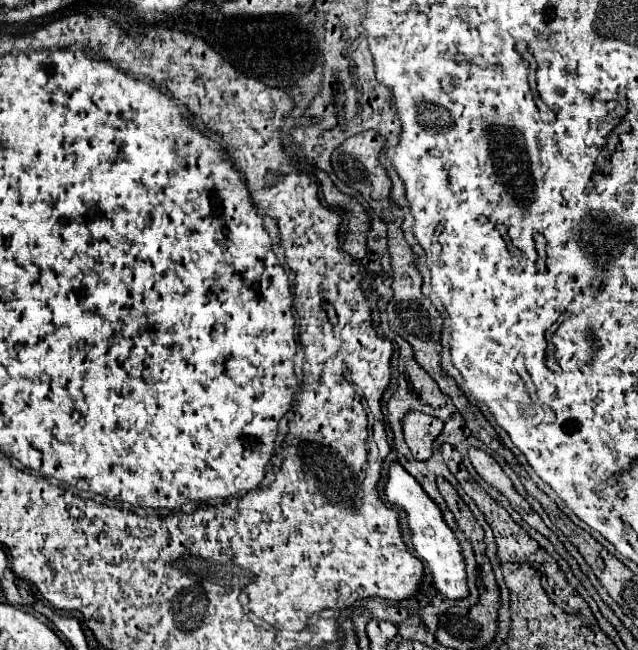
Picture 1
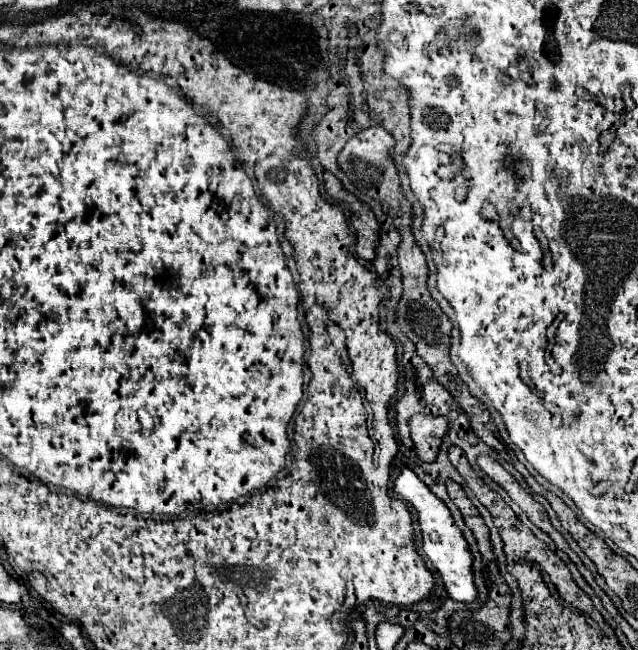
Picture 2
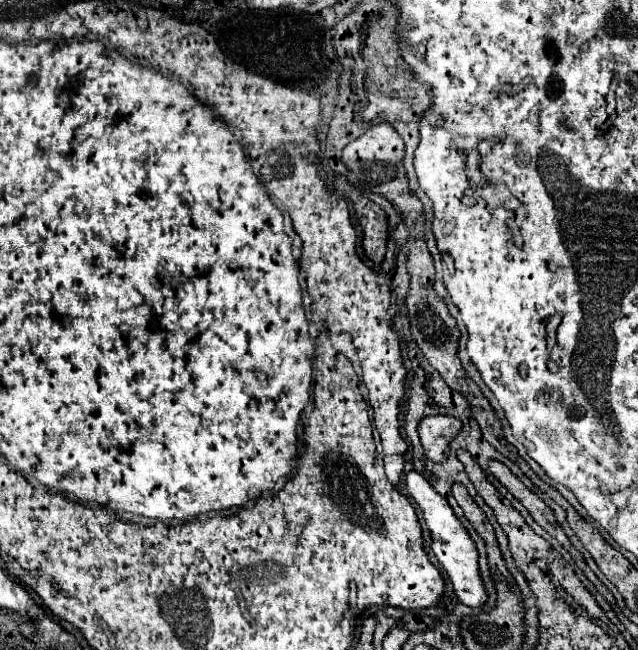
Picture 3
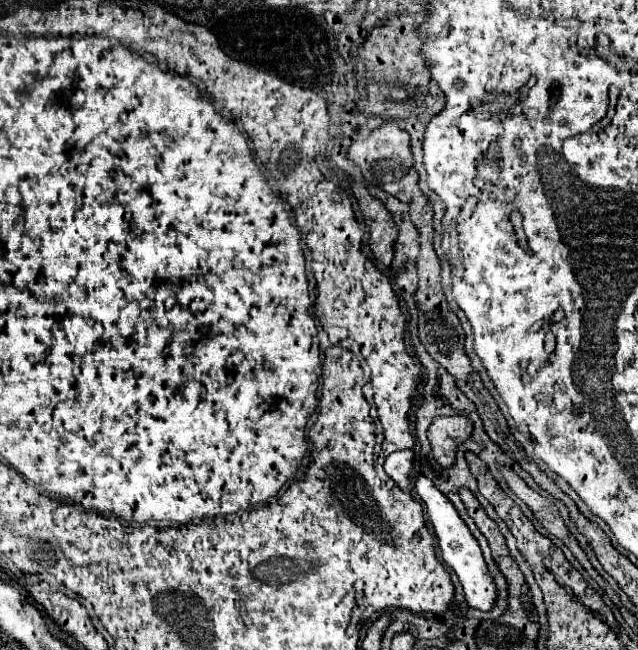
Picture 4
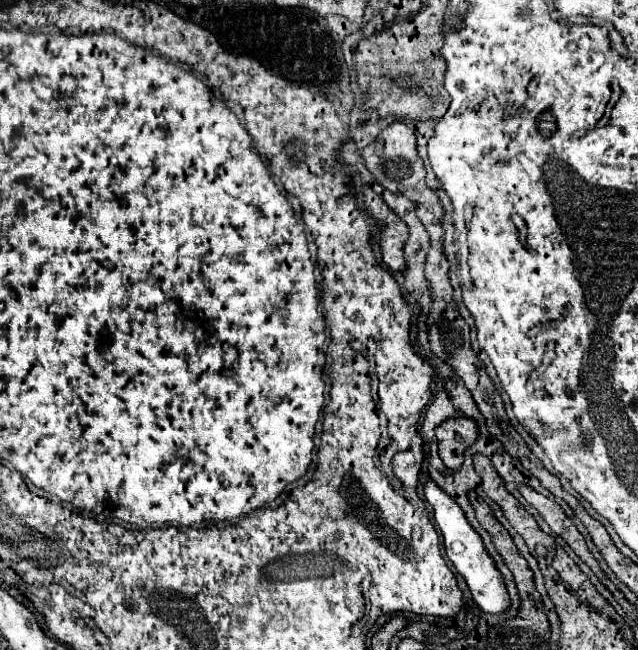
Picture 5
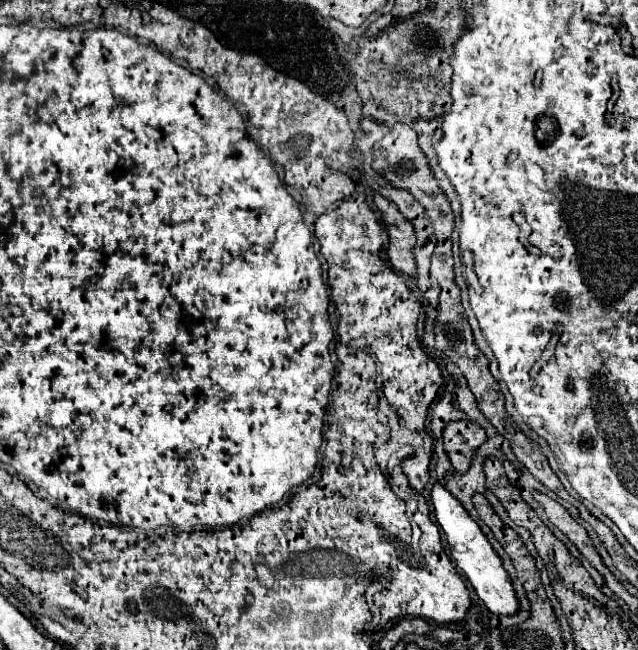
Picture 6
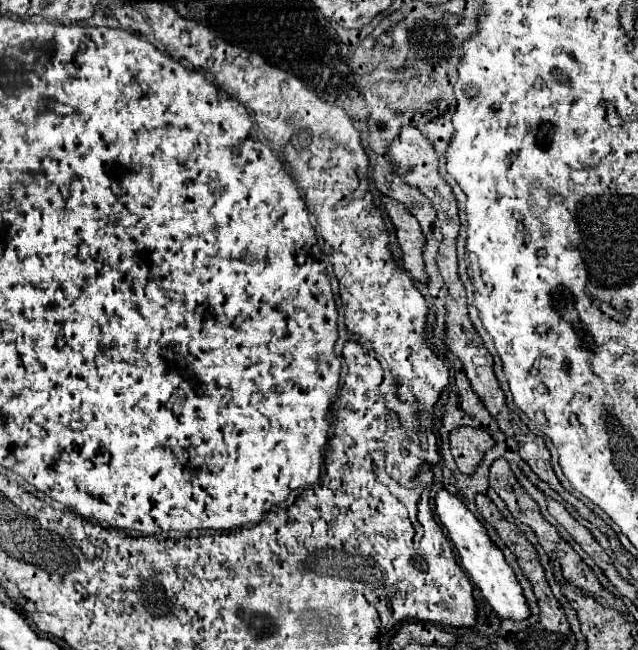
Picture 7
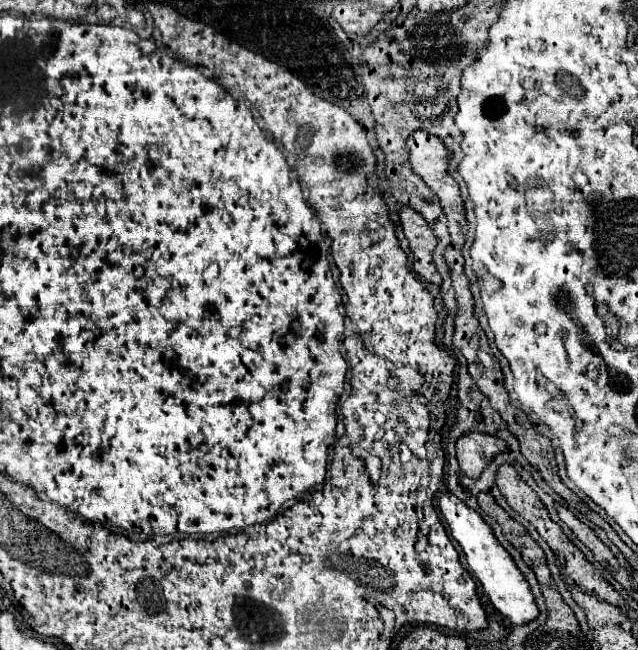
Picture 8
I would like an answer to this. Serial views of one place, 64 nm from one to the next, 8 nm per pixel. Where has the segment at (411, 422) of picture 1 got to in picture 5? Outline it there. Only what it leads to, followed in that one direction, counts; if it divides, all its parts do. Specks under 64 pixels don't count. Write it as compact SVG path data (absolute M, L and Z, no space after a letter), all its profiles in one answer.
M464 416L448 418L436 428L438 454L446 468L458 470L462 464L462 452L476 440L478 426L474 420Z

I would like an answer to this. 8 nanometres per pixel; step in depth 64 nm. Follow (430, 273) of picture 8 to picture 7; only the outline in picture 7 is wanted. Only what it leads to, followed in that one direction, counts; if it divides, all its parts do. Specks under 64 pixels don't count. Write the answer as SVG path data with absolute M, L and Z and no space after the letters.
M382 196L382 206L388 212L390 222L394 224L398 246L400 246L400 260L398 264L410 272L410 276L418 282L426 280L424 272L424 260L422 260L422 246L424 246L424 236L420 232L420 226L416 218L396 200Z

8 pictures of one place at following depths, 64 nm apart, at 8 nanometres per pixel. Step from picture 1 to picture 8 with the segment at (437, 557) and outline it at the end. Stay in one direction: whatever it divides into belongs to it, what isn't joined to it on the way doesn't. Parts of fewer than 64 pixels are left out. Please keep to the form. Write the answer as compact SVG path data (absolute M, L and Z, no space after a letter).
M450 492L440 494L438 506L440 506L442 518L446 520L446 524L450 528L452 538L460 544L460 548L464 552L464 558L466 558L466 564L468 564L468 572L472 574L472 578L476 578L482 584L484 594L488 596L492 606L504 618L508 618L512 624L528 624L530 620L534 620L538 616L538 608L534 604L534 596L532 596L526 580L522 578L520 570L516 568L514 560L510 558L510 554L494 538L492 528L480 518L480 514L476 514L472 508L468 508L462 500L452 496Z

